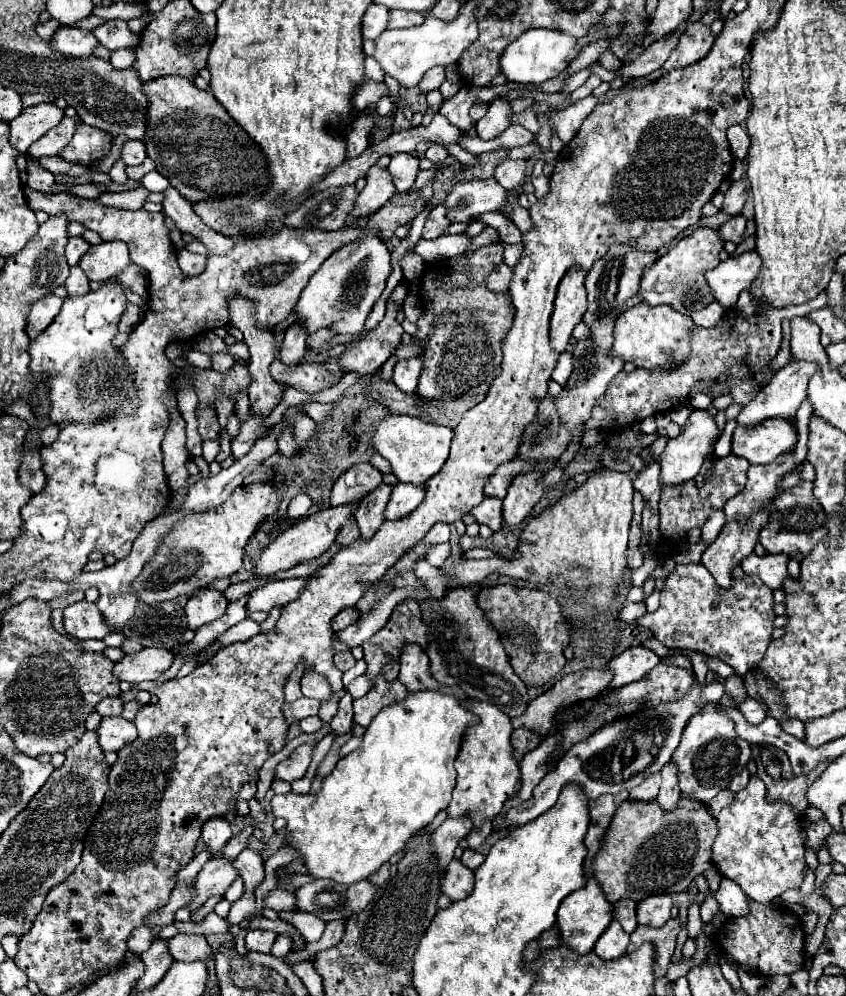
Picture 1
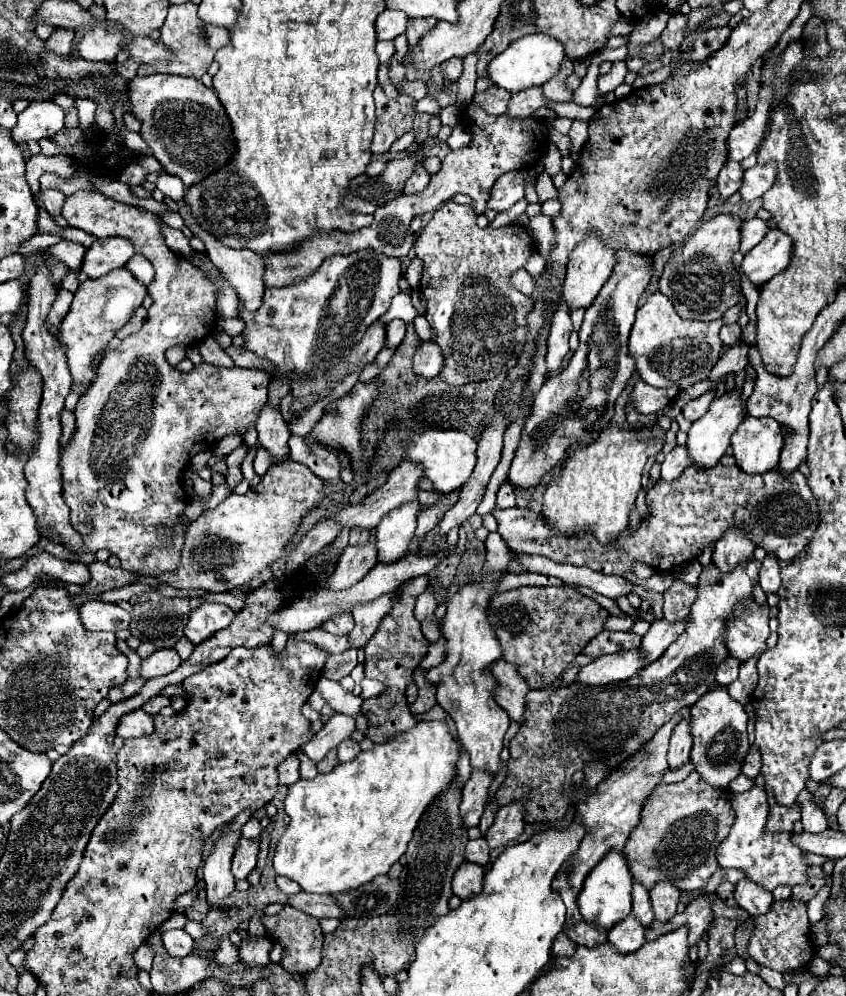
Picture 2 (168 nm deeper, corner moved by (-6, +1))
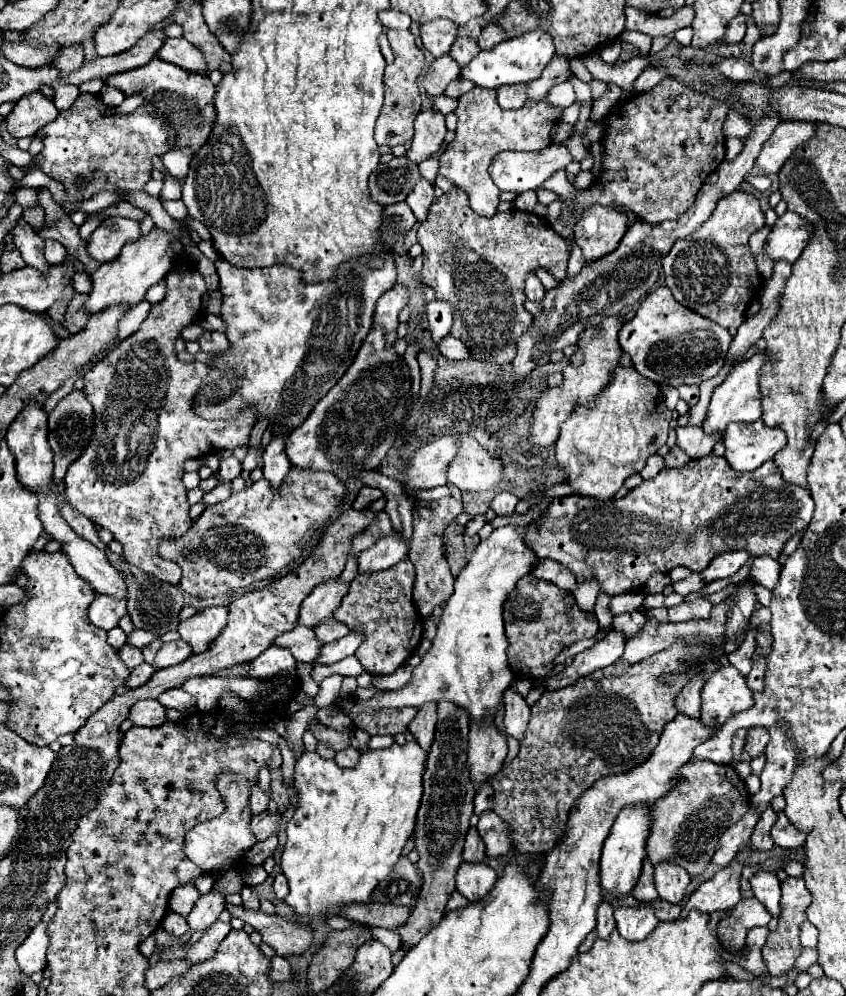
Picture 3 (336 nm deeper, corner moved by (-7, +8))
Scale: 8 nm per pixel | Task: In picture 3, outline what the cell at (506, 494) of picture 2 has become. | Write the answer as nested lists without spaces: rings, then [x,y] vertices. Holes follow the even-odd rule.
[[[500,492],[500,494],[492,500],[490,508],[496,512],[496,516],[512,516],[516,504],[518,504],[518,498],[516,498],[514,494],[510,494],[510,492]]]

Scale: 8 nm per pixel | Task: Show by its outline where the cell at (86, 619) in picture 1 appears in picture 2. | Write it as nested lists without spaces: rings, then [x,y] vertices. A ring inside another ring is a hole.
[[[89,601],[79,607],[79,615],[83,621],[83,627],[87,631],[121,631],[129,629],[131,615],[117,607],[115,603],[103,603],[103,601]]]

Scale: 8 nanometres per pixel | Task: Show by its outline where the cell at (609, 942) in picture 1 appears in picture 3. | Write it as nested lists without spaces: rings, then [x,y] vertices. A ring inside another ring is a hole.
[[[636,904],[614,910],[616,928],[626,940],[644,940],[658,924],[652,904]]]

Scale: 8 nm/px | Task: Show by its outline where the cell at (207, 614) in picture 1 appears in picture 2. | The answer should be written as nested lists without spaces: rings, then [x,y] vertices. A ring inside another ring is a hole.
[[[203,601],[201,607],[191,611],[189,623],[185,627],[185,637],[191,639],[195,645],[199,645],[201,641],[209,639],[217,631],[225,629],[231,623],[233,615],[235,613],[227,605],[223,605],[223,603]]]

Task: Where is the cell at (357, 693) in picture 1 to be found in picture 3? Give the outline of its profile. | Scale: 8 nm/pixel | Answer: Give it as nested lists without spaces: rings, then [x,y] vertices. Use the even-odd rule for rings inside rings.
[[[404,664],[390,676],[374,676],[374,688],[380,688],[380,690],[400,690],[400,688],[406,686],[410,676],[412,676],[412,666]]]

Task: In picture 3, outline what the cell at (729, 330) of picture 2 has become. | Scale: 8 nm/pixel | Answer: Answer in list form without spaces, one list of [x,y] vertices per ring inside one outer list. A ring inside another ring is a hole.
[[[736,190],[722,196],[712,216],[694,234],[680,238],[664,258],[666,286],[672,296],[686,308],[724,328],[738,328],[746,318],[748,306],[760,296],[764,286],[748,246],[750,234],[762,228],[764,212],[754,194]]]

